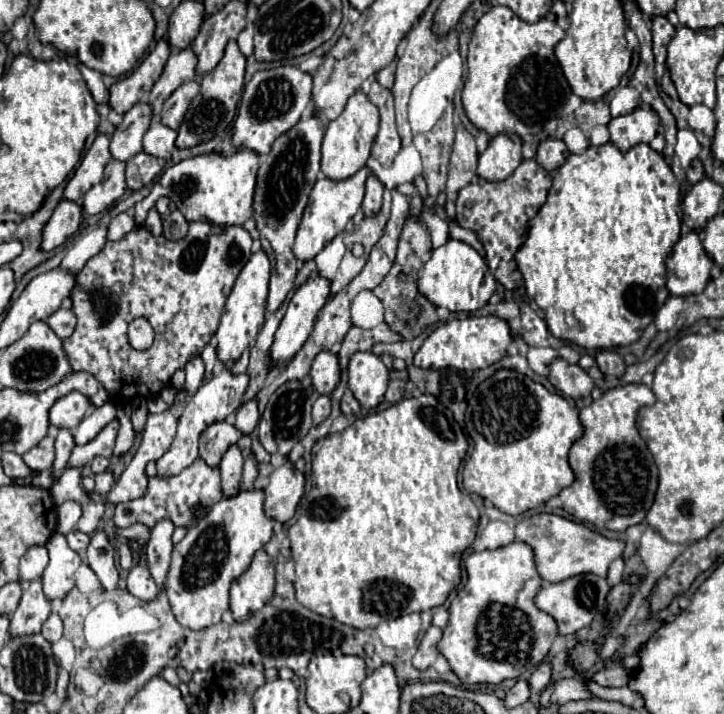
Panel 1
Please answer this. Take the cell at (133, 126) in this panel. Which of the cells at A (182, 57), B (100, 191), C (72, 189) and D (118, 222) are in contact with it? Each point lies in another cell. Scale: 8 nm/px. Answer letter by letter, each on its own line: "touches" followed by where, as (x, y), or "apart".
A: touches (152, 108)
B: touches (118, 159)
C: touches (109, 146)
D: apart

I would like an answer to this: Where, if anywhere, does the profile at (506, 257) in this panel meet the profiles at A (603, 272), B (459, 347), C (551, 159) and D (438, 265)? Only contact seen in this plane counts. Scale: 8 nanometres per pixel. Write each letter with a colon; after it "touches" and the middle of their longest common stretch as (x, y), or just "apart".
A: touches (527, 230)
B: apart
C: touches (541, 166)
D: touches (490, 271)

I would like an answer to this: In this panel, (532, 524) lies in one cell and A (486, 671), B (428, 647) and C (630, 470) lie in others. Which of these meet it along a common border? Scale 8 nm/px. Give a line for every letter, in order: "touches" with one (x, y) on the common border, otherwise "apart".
A: touches (533, 559)
B: apart
C: touches (586, 523)

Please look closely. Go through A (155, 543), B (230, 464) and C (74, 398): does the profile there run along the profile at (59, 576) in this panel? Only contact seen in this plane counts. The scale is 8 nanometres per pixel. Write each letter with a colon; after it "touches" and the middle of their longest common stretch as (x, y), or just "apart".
A: apart
B: apart
C: apart

